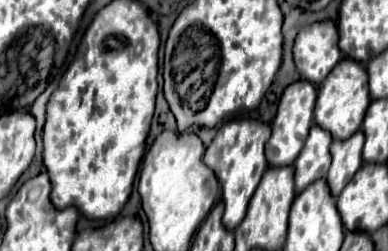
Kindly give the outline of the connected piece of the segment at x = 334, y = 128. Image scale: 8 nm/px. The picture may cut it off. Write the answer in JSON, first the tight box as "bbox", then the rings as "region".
{"bbox":[314,59,370,141],"region":[[[342,59],[336,65],[336,71],[332,71],[332,75],[328,75],[328,79],[324,79],[324,83],[318,89],[314,121],[334,139],[344,141],[360,129],[368,105],[370,105],[370,93],[368,93],[368,73],[364,65],[356,63],[354,59]]]}

